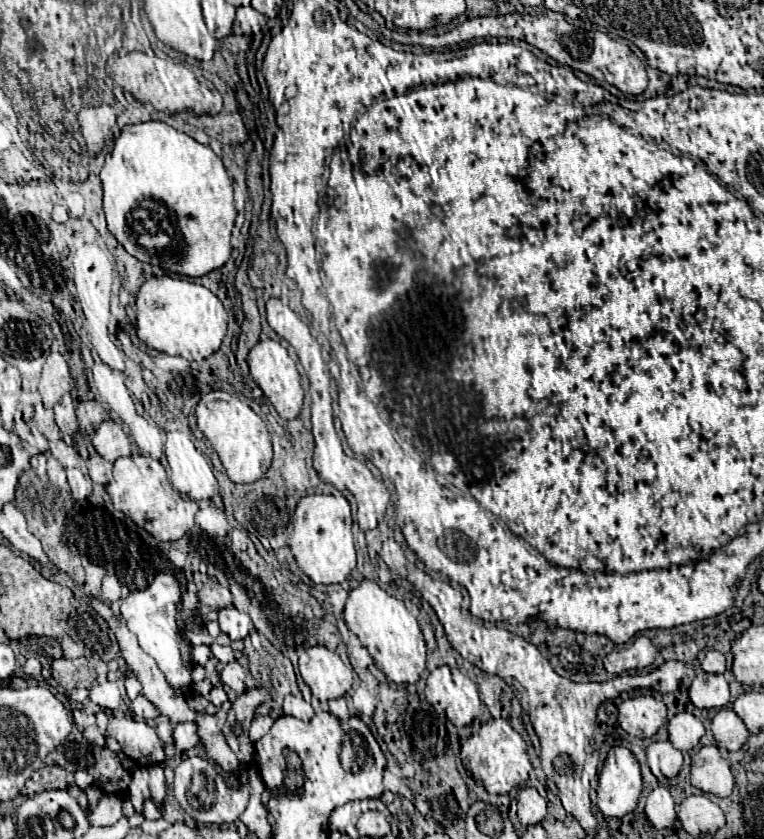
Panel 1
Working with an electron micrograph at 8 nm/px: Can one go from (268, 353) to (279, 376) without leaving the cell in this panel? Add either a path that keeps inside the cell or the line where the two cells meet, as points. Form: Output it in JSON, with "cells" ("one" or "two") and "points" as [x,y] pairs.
{"cells":"one","points":[[272,367]]}

